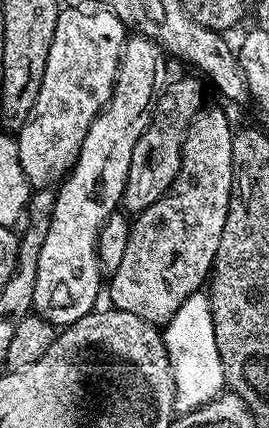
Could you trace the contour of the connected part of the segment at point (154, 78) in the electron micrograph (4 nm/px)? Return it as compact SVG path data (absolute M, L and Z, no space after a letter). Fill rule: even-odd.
M132 35L125 40L124 53L120 56L120 66L110 99L90 125L90 131L86 131L86 139L82 139L78 159L55 190L56 202L50 219L50 231L46 231L46 243L42 243L42 251L38 255L38 279L34 279L32 304L33 310L51 325L65 327L74 324L95 310L98 305L96 300L102 297L99 233L108 217L115 214L123 202L126 175L130 171L130 155L134 155L134 143L138 143L138 139L142 139L142 135L148 130L148 124L152 122L153 105L169 80L167 60L169 58L162 46L148 37Z

